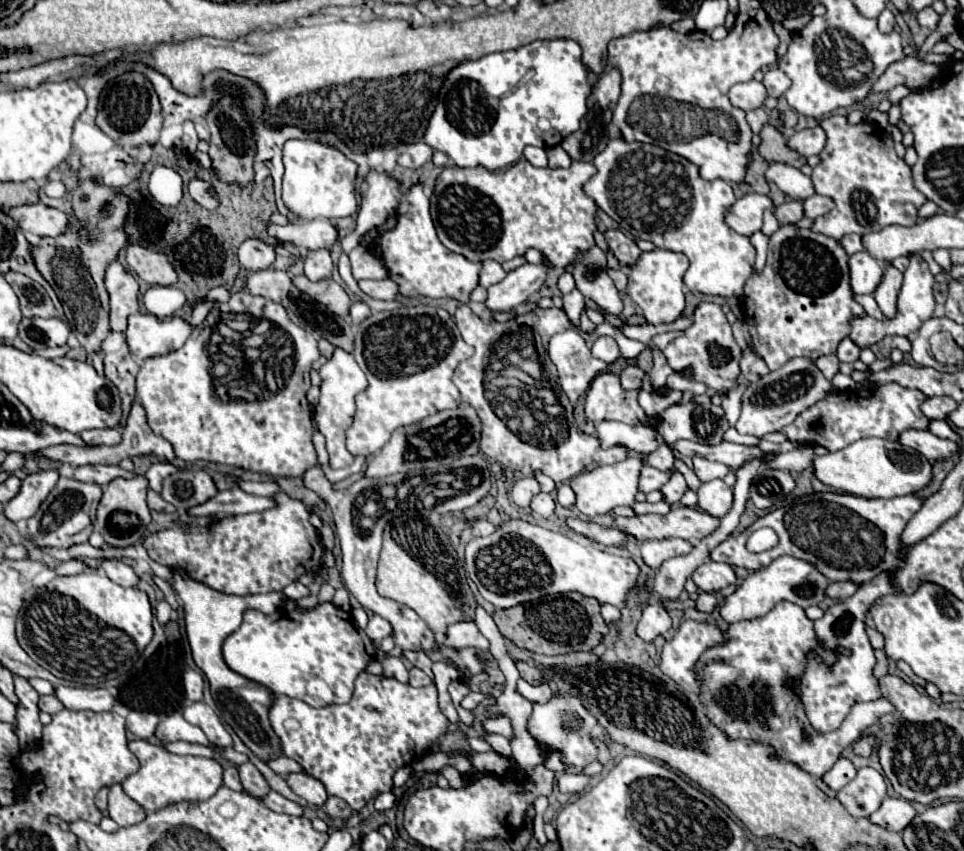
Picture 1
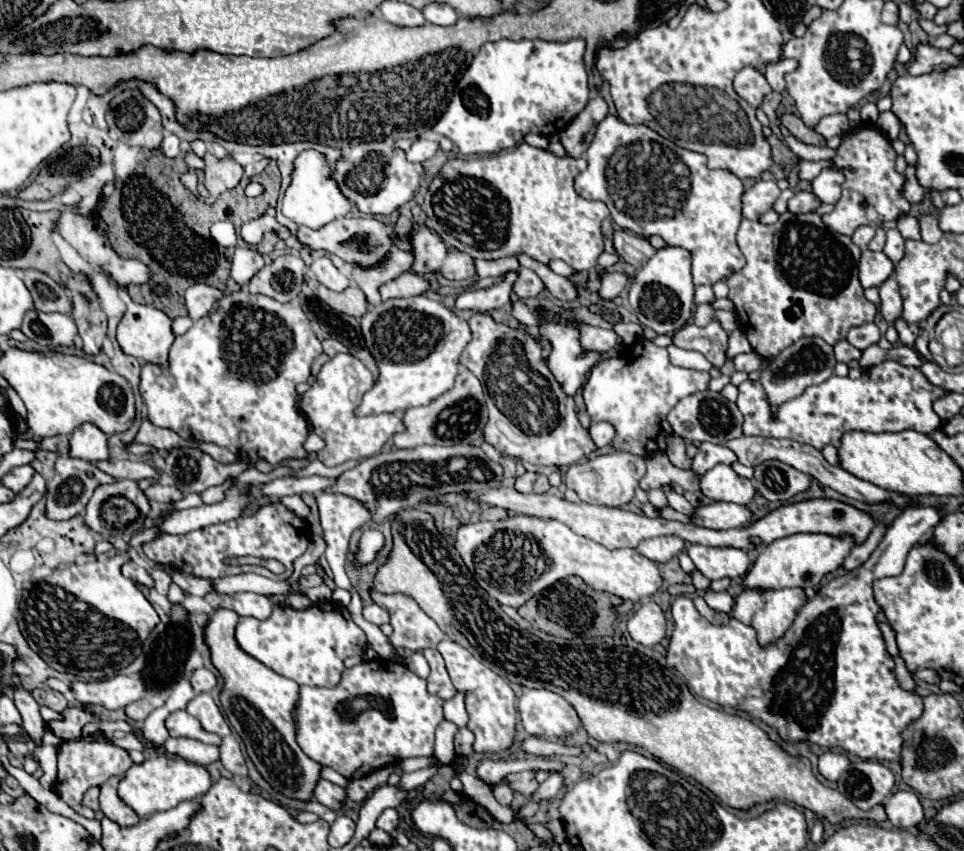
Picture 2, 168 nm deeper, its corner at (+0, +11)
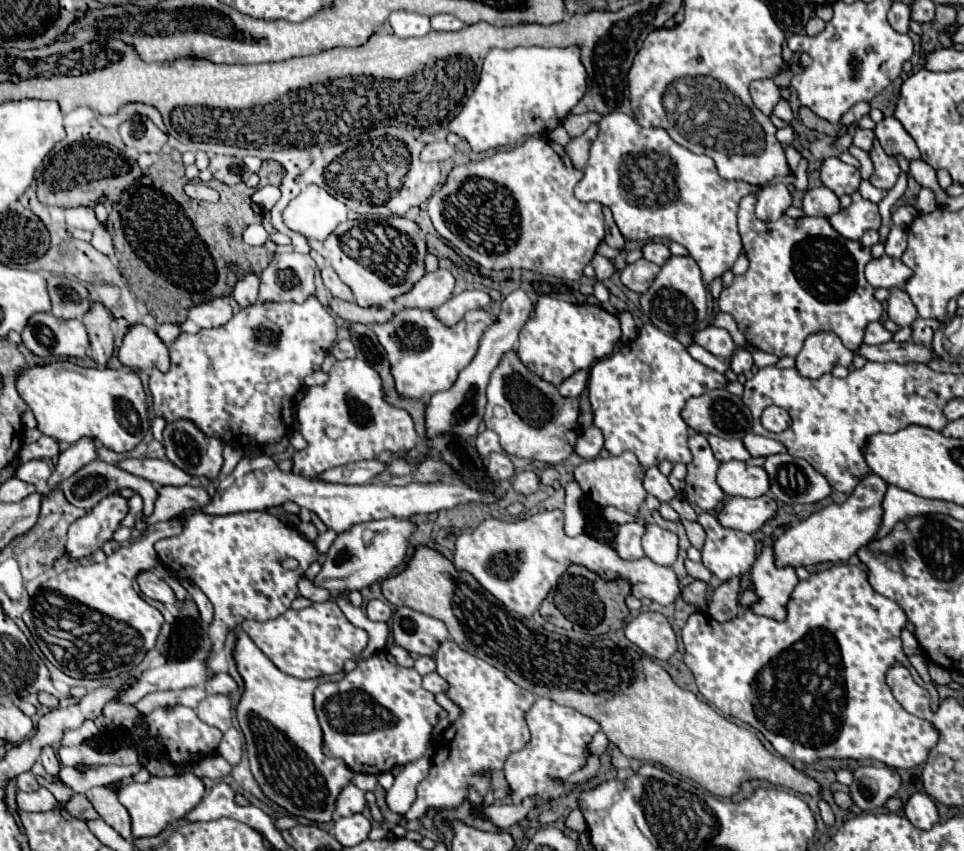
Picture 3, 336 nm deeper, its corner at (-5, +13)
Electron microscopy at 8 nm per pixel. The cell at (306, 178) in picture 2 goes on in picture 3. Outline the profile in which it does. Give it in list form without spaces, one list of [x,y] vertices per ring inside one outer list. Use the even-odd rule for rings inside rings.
[[[308,185],[286,209],[284,223],[294,233],[306,239],[324,241],[342,221],[346,221],[348,209],[344,203],[336,201],[318,185]]]

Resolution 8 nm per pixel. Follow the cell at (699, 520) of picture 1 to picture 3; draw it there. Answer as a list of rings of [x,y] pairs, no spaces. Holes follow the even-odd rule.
[[[730,497],[724,509],[718,513],[718,521],[728,529],[738,529],[744,533],[756,533],[762,529],[766,521],[776,515],[776,499],[774,497]]]

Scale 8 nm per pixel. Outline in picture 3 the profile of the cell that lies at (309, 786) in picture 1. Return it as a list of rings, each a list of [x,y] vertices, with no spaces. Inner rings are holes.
[[[348,785],[344,787],[344,791],[338,797],[336,803],[336,815],[338,817],[350,817],[354,813],[362,813],[366,807],[366,797],[364,791],[360,791],[356,785]]]

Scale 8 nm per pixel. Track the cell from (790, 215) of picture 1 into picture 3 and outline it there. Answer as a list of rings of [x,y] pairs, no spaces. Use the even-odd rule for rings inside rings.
[[[818,187],[818,189],[810,189],[804,195],[802,209],[810,217],[830,217],[838,213],[842,207],[840,207],[840,199],[828,187]]]

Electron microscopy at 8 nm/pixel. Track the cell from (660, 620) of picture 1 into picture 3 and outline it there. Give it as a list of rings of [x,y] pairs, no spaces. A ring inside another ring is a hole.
[[[646,611],[636,615],[624,629],[626,639],[640,647],[646,655],[668,661],[676,653],[676,635],[662,613]]]

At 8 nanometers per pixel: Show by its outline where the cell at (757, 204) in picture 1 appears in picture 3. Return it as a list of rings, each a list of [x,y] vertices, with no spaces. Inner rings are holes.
[[[778,183],[772,187],[764,187],[756,199],[756,217],[762,221],[776,221],[786,213],[790,205],[792,195],[786,185]]]

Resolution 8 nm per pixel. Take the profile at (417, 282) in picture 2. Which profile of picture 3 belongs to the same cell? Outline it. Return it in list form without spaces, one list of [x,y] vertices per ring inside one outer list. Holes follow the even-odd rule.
[[[438,269],[434,273],[426,273],[412,293],[406,293],[404,297],[398,297],[396,303],[400,307],[412,307],[412,309],[430,309],[436,311],[440,305],[444,305],[454,293],[454,277],[446,269]]]

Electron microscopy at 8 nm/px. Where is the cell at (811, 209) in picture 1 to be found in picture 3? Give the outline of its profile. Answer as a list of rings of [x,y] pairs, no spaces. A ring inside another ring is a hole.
[[[828,157],[822,163],[822,183],[832,189],[838,197],[842,195],[852,195],[858,191],[858,185],[862,181],[860,169],[846,165],[838,157]]]

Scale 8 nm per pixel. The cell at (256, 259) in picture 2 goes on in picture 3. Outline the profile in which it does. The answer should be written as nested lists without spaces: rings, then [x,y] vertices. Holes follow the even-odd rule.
[[[246,275],[244,279],[240,279],[234,287],[232,297],[236,299],[236,303],[244,309],[248,305],[254,305],[258,301],[258,277],[256,275]]]

